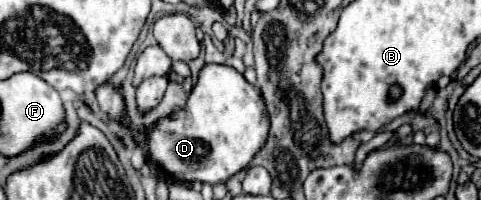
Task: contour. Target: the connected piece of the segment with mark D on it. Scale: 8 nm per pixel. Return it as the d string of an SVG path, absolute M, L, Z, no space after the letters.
M206 64L192 88L184 108L154 122L144 130L134 130L134 142L144 146L150 160L168 176L180 182L226 182L232 174L250 164L268 136L268 114L260 90L244 80L240 72L226 64Z

